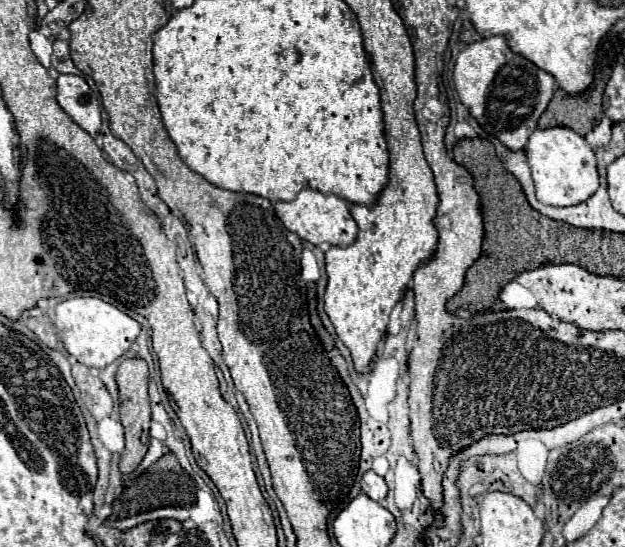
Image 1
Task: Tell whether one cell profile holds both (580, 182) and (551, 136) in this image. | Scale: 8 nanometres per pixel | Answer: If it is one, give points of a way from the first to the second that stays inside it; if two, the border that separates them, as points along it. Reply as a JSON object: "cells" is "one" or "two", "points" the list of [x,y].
{"cells":"one","points":[[559,160]]}

